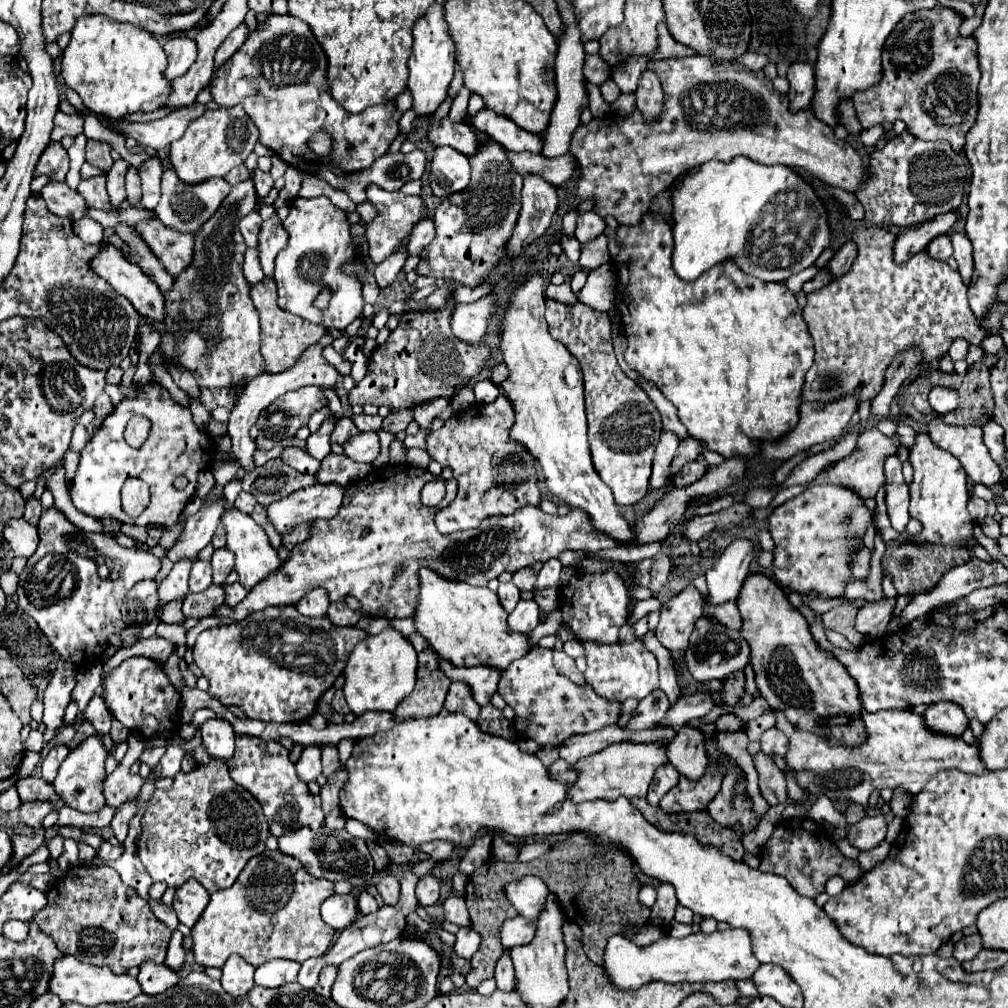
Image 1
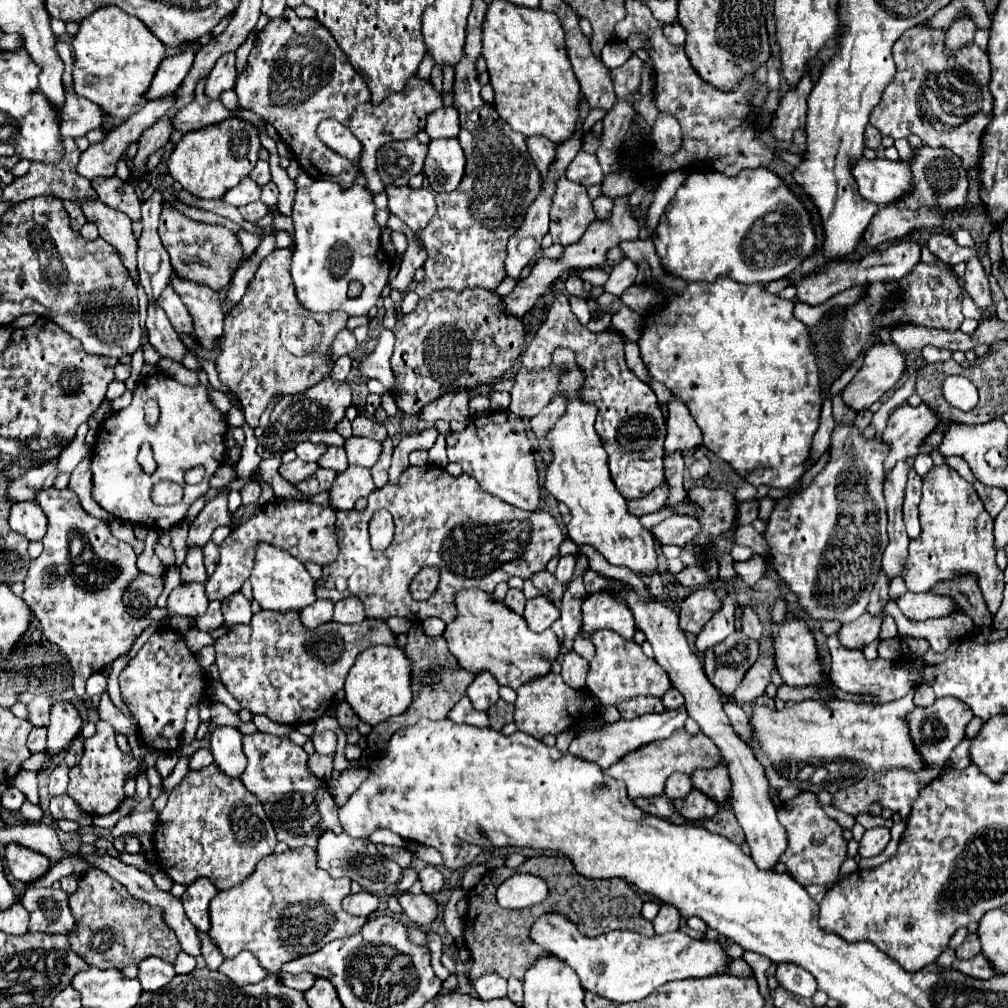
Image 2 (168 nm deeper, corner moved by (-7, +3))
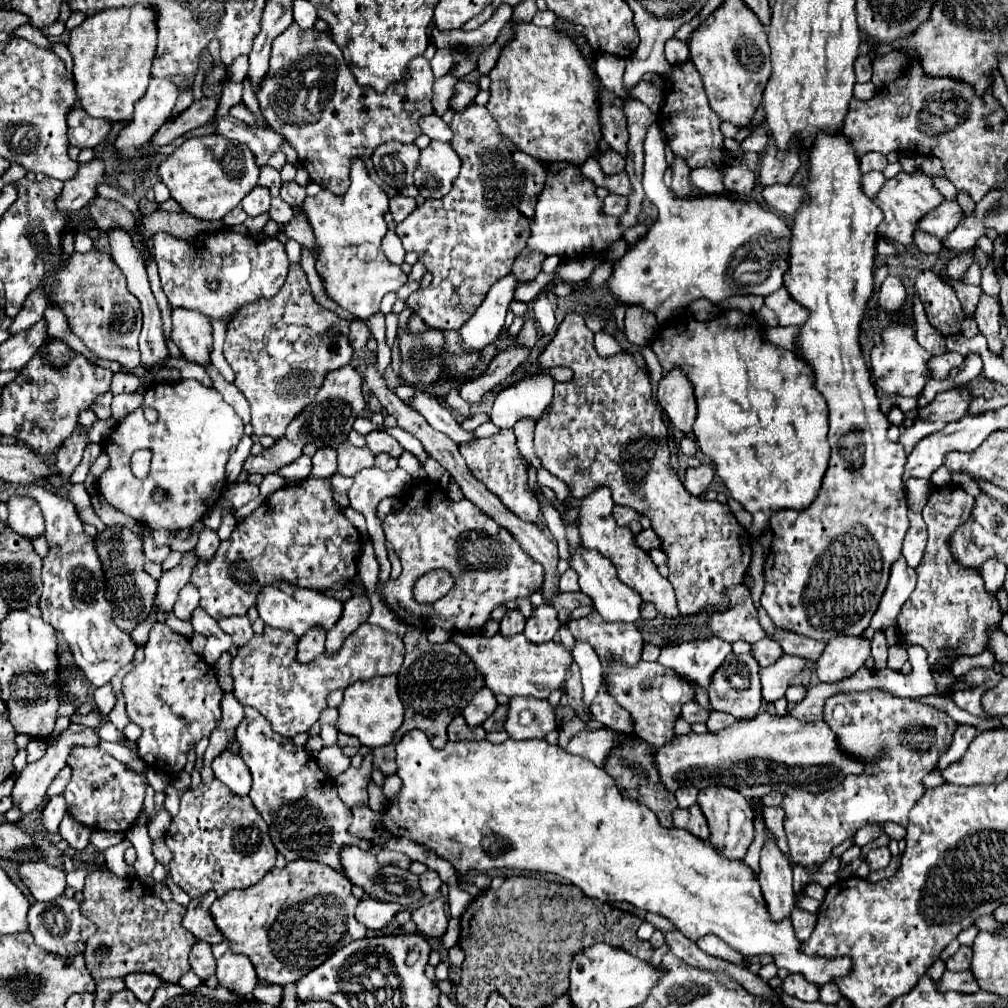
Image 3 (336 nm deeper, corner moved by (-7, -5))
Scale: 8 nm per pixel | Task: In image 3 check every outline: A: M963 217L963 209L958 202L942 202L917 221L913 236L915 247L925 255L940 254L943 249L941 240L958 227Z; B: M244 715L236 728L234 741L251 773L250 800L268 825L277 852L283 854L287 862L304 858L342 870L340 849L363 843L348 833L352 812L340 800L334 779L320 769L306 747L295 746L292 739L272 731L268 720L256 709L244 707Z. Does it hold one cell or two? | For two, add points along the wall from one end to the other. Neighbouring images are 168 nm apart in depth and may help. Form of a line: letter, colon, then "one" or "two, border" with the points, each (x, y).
A: two, border (915, 231), (925, 231), (934, 235), (940, 241)
B: one

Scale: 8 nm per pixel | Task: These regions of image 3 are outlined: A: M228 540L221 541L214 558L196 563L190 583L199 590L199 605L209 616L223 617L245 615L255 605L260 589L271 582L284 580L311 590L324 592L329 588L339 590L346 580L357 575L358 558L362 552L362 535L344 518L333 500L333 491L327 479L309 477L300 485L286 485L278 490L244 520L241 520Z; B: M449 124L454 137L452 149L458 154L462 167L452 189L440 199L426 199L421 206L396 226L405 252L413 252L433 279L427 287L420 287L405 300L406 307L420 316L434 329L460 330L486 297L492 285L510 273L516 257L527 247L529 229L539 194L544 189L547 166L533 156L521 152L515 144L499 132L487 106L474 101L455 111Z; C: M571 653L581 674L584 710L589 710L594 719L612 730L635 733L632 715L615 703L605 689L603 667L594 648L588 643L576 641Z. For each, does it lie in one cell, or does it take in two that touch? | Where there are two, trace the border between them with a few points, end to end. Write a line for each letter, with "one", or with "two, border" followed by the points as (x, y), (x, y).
A: one
B: one
C: two, border (603, 682), (595, 696), (588, 709)

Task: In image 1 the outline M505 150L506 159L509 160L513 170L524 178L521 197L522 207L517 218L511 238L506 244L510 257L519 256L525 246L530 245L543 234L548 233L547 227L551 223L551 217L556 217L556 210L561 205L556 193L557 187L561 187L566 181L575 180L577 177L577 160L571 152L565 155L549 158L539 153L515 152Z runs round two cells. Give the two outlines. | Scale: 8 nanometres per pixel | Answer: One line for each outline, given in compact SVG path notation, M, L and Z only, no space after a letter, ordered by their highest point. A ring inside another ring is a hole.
M504 150L511 167L522 178L527 175L537 175L541 176L549 184L561 187L565 181L575 180L575 177L577 177L578 164L571 152L549 158L543 156L541 152Z
M541 176L524 177L522 207L511 238L505 246L510 257L519 256L525 246L548 233L551 217L556 217L556 210L561 205L556 190L556 186L549 184Z

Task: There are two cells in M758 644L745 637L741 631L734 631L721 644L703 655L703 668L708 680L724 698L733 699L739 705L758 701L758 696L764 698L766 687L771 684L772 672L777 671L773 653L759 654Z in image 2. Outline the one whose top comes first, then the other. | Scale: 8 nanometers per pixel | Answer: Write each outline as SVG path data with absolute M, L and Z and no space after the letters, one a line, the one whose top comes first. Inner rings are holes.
M734 631L703 655L704 673L724 698L733 699L744 675L758 658L758 644L741 631Z
M760 653L756 662L748 669L744 679L735 690L733 702L741 705L745 702L758 701L758 696L764 698L766 687L771 684L774 670L777 671L773 653Z

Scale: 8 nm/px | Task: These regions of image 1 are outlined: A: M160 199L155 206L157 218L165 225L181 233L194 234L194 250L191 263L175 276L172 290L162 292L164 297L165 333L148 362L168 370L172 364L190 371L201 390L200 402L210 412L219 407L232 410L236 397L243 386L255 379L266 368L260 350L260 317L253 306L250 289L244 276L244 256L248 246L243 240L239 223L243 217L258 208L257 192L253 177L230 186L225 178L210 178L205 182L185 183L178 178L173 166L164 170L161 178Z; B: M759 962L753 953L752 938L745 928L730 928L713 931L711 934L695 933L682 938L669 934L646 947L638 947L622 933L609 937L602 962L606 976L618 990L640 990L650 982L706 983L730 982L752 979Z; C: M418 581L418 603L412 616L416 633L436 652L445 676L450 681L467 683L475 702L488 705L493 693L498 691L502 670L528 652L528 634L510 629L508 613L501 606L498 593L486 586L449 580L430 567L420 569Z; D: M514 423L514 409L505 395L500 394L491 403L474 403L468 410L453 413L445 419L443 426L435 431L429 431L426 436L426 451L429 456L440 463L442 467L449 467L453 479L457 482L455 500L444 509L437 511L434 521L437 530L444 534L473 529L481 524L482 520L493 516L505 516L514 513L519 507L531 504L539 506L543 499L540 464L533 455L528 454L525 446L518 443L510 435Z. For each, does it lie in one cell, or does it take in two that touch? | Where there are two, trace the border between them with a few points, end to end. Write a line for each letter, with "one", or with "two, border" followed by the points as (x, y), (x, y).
A: two, border (231, 186), (220, 205), (194, 234)
B: one
C: two, border (436, 654), (446, 658), (453, 665), (467, 667), (489, 665), (501, 670)
D: one

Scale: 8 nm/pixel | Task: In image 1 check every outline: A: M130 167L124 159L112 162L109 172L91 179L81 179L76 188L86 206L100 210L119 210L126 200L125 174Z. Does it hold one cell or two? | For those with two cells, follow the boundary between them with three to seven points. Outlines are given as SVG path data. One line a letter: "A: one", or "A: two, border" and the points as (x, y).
A: two, border (106, 175), (105, 189), (110, 209)

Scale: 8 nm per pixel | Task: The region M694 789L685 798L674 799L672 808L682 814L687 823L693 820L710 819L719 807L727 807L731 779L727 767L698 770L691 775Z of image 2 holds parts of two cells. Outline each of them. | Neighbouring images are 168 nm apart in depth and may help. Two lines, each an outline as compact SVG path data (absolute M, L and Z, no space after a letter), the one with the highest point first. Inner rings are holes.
M727 767L701 769L692 773L691 778L694 789L714 800L719 807L727 807L731 785Z
M692 789L685 798L674 799L672 808L675 806L676 810L682 814L680 818L685 819L687 823L693 820L710 819L719 810L714 800L696 789Z

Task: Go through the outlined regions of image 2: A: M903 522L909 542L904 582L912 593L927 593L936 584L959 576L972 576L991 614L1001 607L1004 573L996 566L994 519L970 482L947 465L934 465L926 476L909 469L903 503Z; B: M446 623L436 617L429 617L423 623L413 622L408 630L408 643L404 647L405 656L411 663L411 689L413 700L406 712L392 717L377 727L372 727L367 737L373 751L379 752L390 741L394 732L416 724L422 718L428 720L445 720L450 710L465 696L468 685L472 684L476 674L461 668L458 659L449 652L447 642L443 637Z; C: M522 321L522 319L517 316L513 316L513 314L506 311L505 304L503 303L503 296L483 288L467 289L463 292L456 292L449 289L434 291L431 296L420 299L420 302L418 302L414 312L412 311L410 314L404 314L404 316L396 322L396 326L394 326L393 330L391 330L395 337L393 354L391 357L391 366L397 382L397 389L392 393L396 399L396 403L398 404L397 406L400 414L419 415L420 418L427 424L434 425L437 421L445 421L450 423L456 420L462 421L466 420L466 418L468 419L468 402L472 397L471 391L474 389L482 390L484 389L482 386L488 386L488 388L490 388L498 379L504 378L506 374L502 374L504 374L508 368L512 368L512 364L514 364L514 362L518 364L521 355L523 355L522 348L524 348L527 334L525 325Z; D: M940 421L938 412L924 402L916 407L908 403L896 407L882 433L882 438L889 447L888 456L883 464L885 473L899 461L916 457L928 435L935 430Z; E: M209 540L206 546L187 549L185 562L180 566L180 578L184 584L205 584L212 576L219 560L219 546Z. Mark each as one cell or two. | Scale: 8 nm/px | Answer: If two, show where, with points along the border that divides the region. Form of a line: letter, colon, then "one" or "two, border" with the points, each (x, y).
A: two, border (923, 476), (922, 493), (918, 505), (920, 532), (915, 538), (911, 539)
B: two, border (421, 623), (420, 625), (426, 634), (430, 636), (442, 635)
C: two, border (470, 391), (466, 388), (446, 391), (439, 398), (428, 403), (420, 411), (420, 415)
D: one
E: two, border (201, 549), (203, 566), (208, 577)

